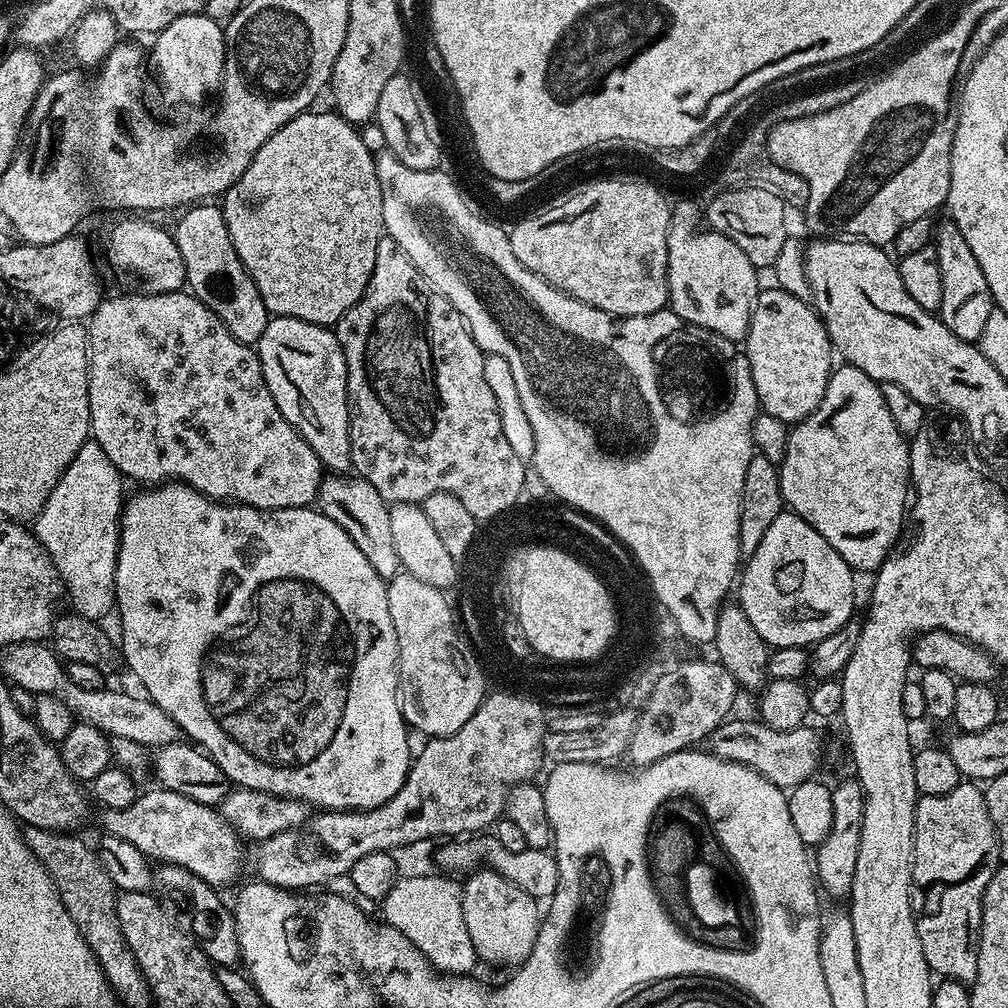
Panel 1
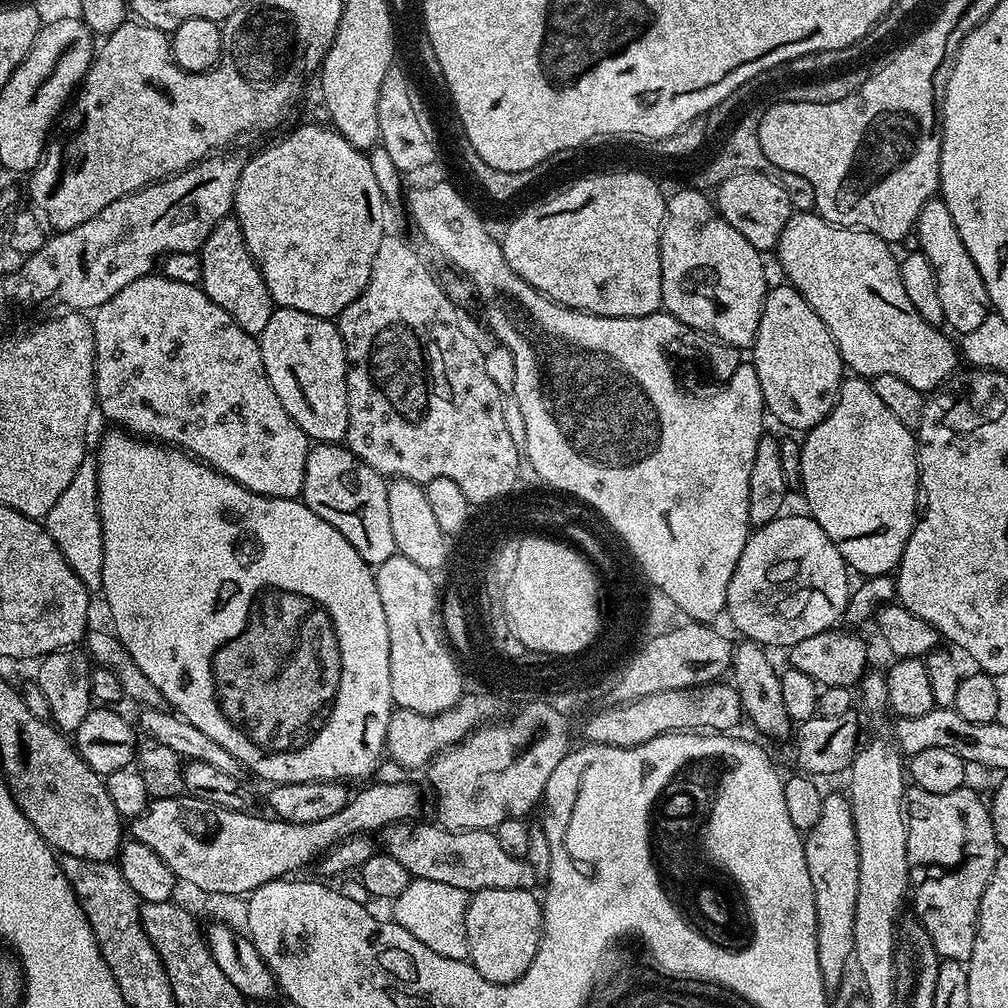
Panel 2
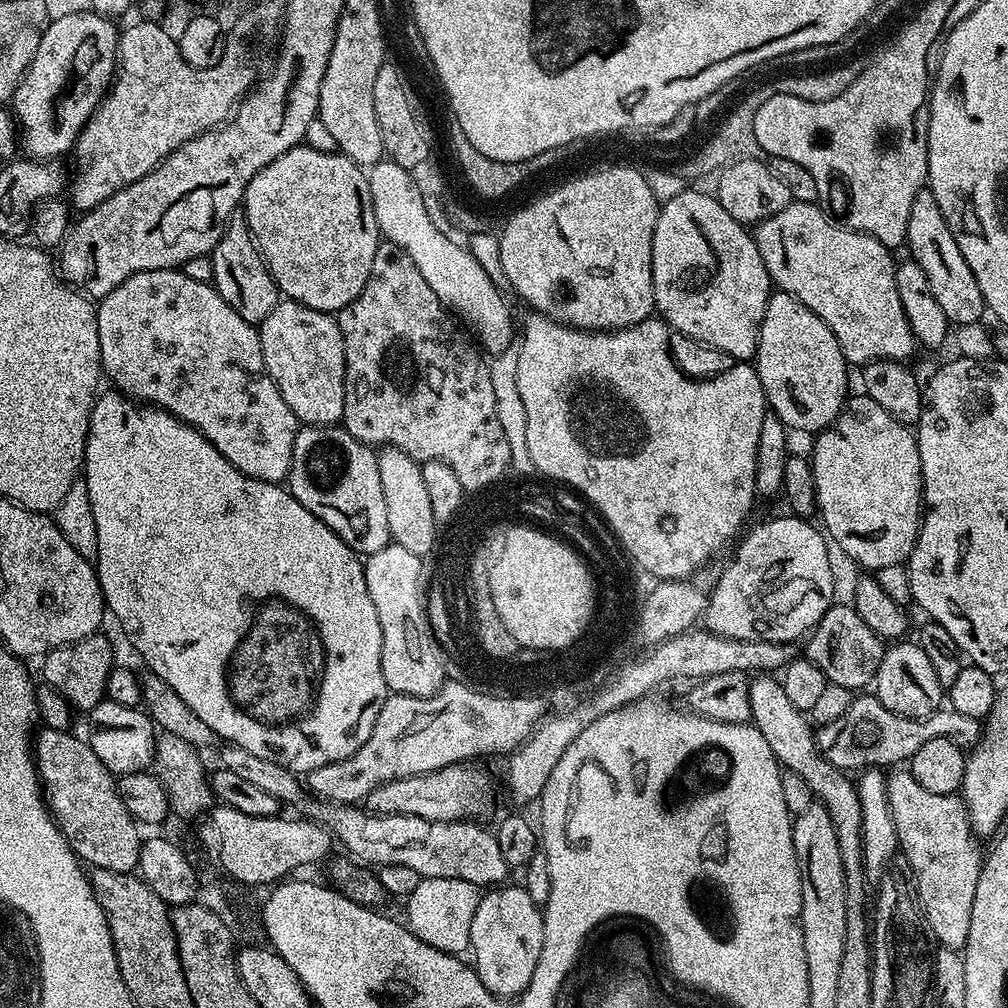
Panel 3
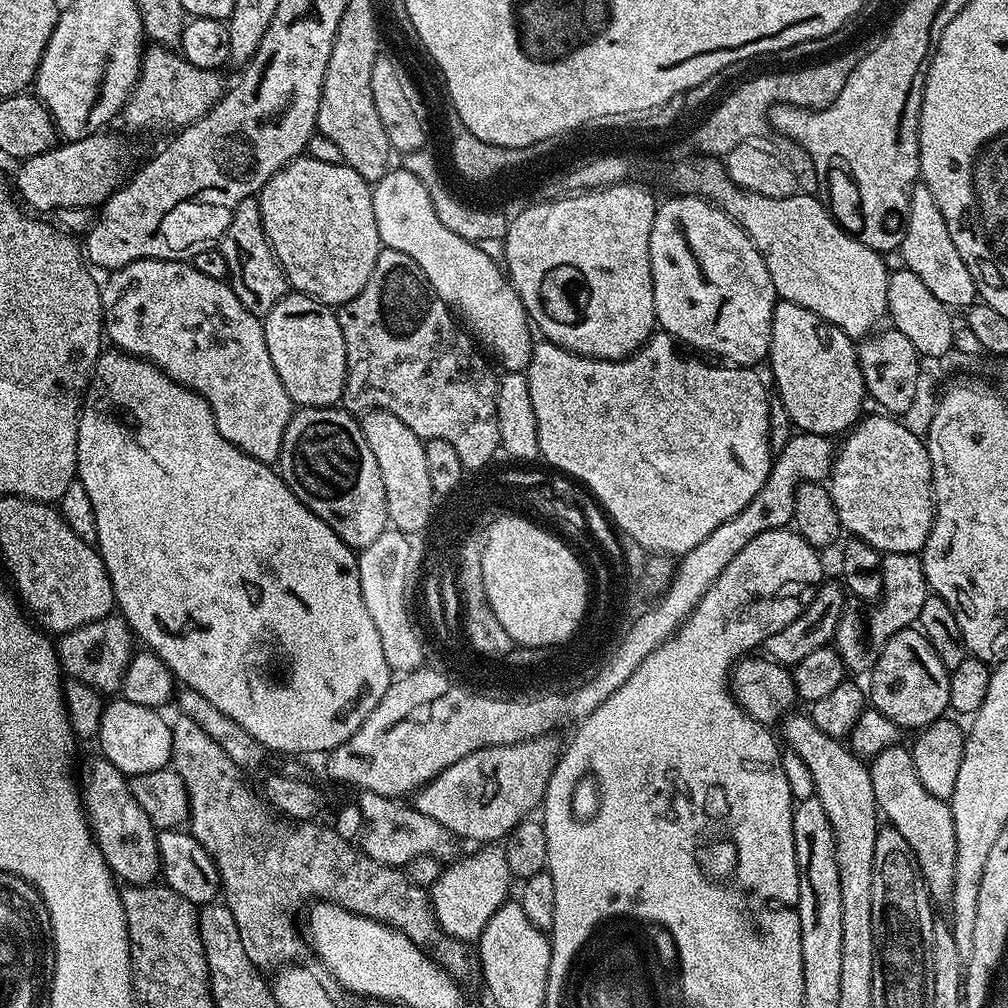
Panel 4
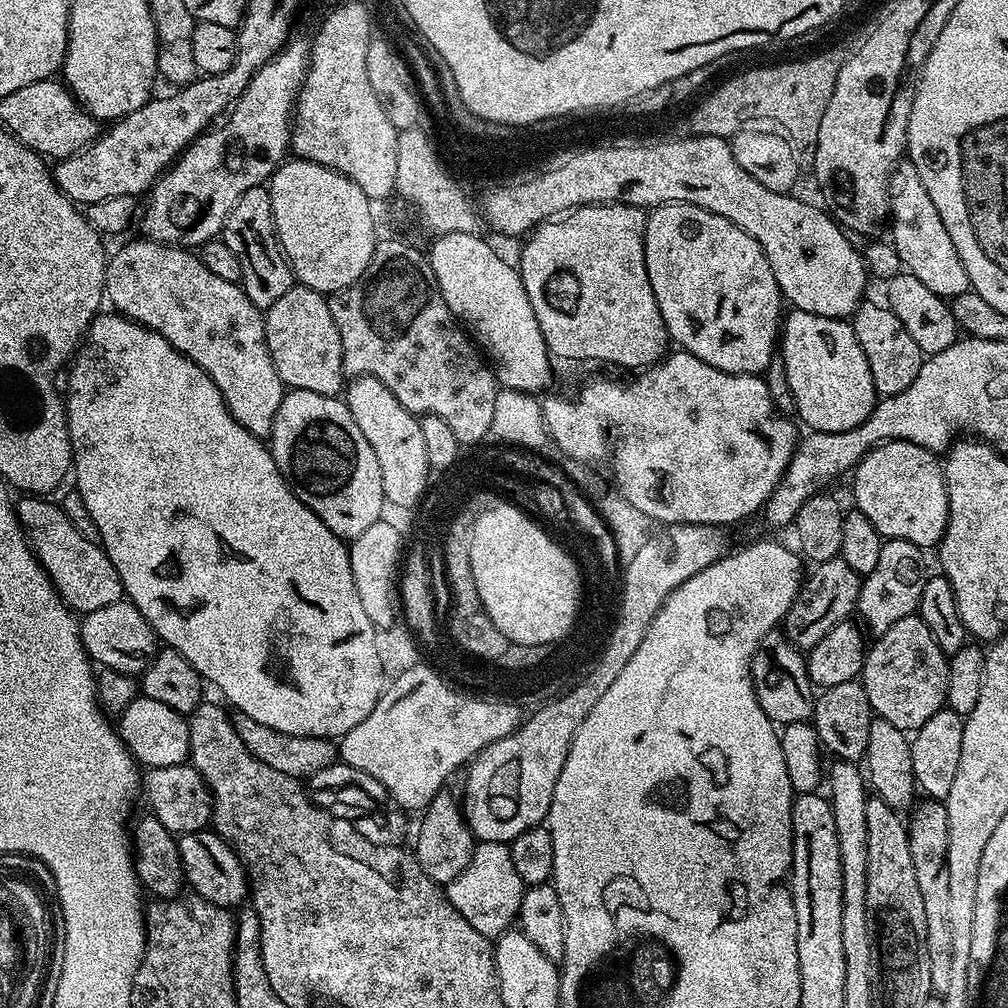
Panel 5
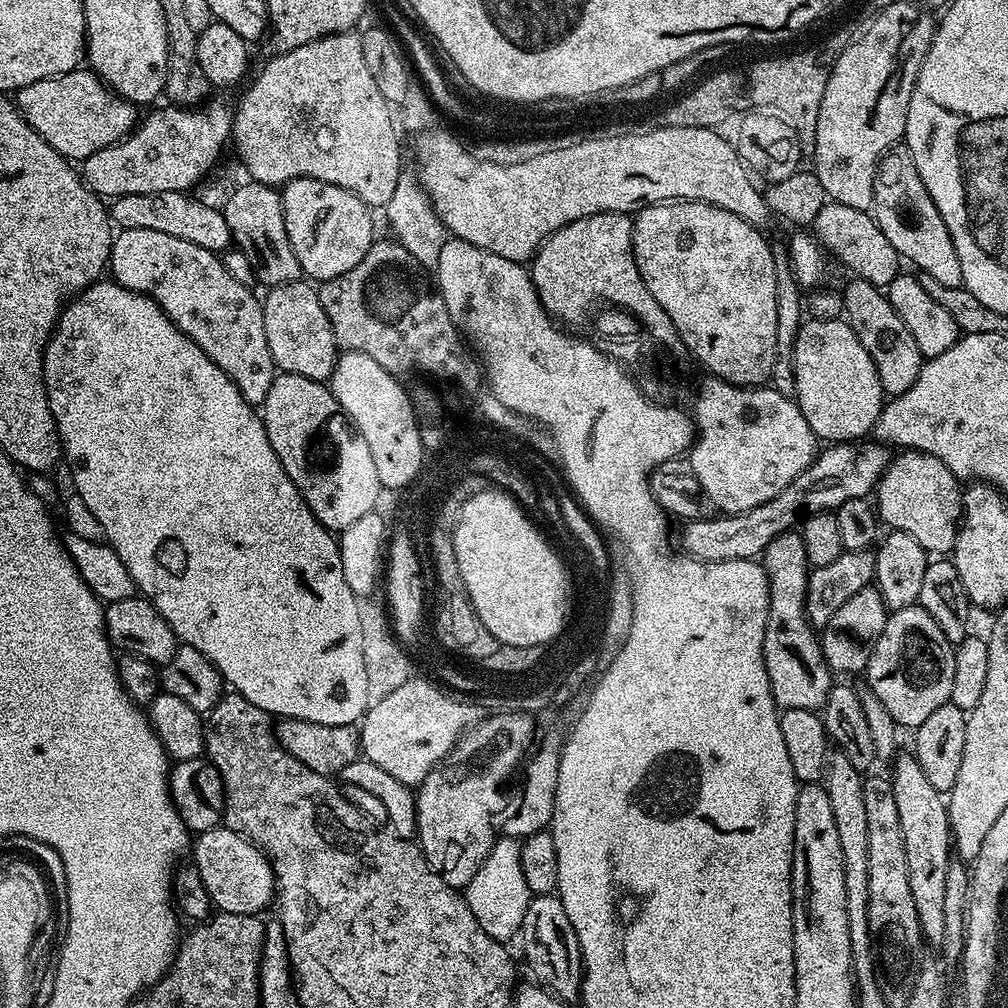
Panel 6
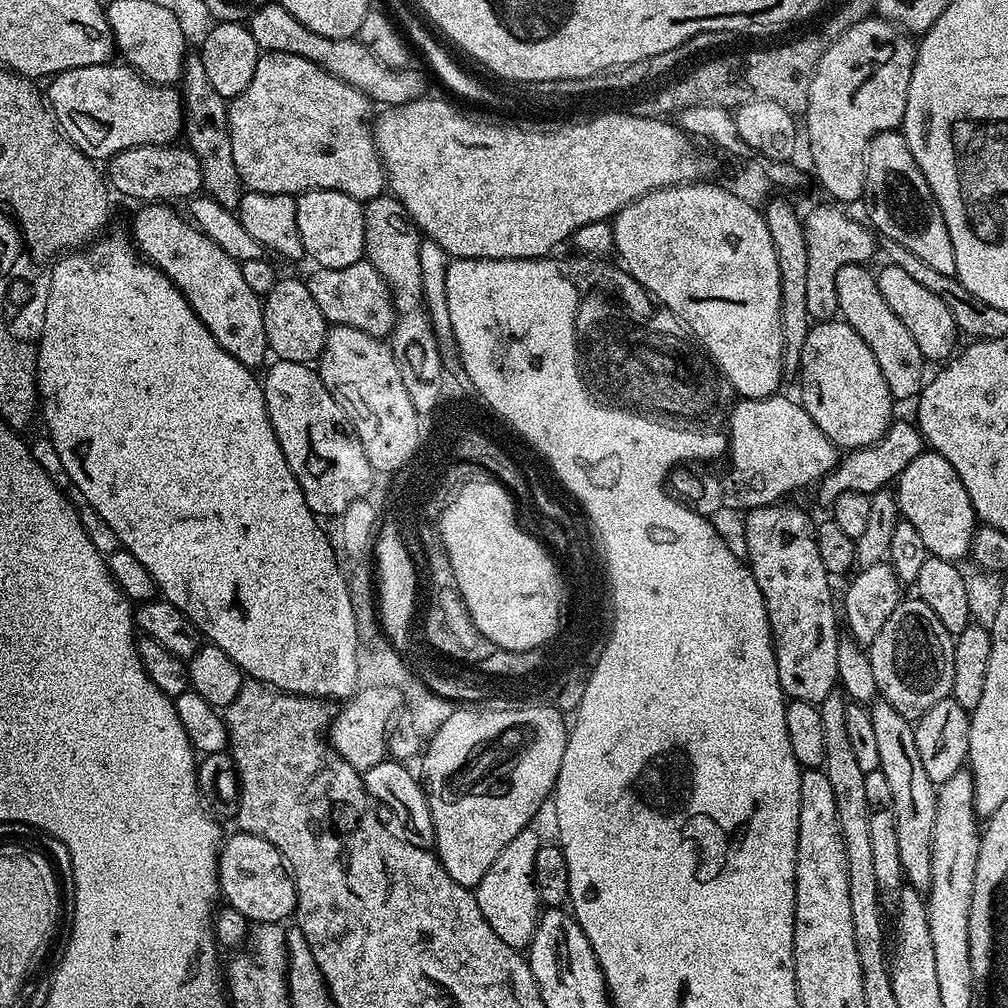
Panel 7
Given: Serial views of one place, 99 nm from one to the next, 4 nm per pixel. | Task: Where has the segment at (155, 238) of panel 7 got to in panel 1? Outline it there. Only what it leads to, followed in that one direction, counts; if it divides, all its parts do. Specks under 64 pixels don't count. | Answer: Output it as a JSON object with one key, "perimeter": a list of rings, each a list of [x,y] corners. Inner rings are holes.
{"perimeter":[[[136,290],[133,296],[112,296],[109,300],[107,297],[101,299],[98,307],[92,311],[91,316],[87,317],[86,327],[88,330],[88,397],[90,398],[90,418],[92,419],[90,436],[94,441],[95,447],[103,450],[106,458],[110,458],[110,462],[114,462],[114,466],[120,471],[121,477],[127,478],[129,481],[131,481],[130,479],[137,480],[140,486],[159,486],[169,482],[189,484],[194,490],[198,490],[204,496],[212,497],[217,502],[245,504],[251,508],[306,508],[319,497],[322,479],[321,462],[314,454],[314,450],[310,450],[310,446],[298,434],[298,430],[294,426],[290,426],[290,422],[286,422],[286,418],[282,414],[282,410],[278,410],[274,398],[270,398],[270,390],[266,386],[266,378],[262,374],[260,358],[256,354],[255,347],[251,344],[238,342],[234,338],[234,334],[230,334],[230,330],[226,330],[226,326],[222,326],[220,319],[197,296],[193,296],[187,290],[179,292],[145,292],[143,290]]]}

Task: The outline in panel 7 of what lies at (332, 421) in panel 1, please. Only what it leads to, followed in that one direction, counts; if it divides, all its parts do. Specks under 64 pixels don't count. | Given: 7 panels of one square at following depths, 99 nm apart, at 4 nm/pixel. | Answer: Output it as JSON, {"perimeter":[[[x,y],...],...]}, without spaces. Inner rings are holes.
{"perimeter":[[[277,279],[274,290],[263,297],[264,325],[271,355],[278,360],[289,360],[299,364],[312,364],[319,361],[330,327],[322,310],[310,295],[307,283],[301,280]]]}

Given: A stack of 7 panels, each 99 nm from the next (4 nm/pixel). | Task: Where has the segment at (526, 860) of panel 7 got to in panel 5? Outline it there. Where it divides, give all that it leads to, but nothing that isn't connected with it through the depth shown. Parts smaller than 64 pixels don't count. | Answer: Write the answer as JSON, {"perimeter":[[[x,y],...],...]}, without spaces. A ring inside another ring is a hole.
{"perimeter":[[[480,842],[473,847],[472,860],[466,866],[466,870],[446,885],[446,895],[448,903],[454,906],[458,914],[462,914],[462,918],[466,918],[466,922],[470,922],[470,926],[474,926],[474,930],[478,930],[478,934],[495,938],[509,931],[517,923],[525,887],[522,878],[518,878],[518,870],[514,870],[509,845]]]}

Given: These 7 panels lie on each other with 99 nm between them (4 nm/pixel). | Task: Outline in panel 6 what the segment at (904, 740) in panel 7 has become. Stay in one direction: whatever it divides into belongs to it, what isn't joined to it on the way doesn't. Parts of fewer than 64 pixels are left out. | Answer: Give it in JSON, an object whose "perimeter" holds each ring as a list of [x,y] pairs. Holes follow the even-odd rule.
{"perimeter":[[[901,751],[899,755],[895,757],[894,763],[891,765],[892,772],[890,771],[890,779],[894,786],[894,799],[898,801],[898,822],[902,822],[902,842],[906,842],[906,867],[910,870],[910,894],[914,897],[914,907],[918,909],[918,922],[920,923],[920,929],[924,935],[925,941],[929,945],[933,944],[936,950],[943,949],[944,935],[946,934],[946,912],[942,910],[944,899],[946,898],[946,874],[948,873],[948,865],[950,863],[950,849],[953,847],[952,842],[952,828],[948,825],[948,805],[945,797],[938,790],[934,790],[934,786],[930,786],[930,782],[926,778],[926,773],[922,770],[922,766],[918,766],[915,755],[911,751]]]}

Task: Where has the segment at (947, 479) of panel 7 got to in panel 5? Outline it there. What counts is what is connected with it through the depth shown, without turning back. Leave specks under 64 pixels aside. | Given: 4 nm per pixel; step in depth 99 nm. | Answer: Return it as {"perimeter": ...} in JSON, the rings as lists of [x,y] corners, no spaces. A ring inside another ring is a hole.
{"perimeter":[[[887,440],[876,448],[870,449],[856,464],[851,473],[852,496],[856,499],[855,511],[866,514],[874,522],[874,530],[887,539],[905,539],[914,546],[929,550],[935,549],[948,525],[948,495],[944,481],[944,466],[937,453],[926,450],[914,442]]]}

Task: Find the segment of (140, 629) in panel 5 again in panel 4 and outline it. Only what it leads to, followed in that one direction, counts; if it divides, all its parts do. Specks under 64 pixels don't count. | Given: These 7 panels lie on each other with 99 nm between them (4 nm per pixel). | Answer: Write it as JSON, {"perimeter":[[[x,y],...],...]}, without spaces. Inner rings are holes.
{"perimeter":[[[113,614],[103,616],[86,626],[63,633],[55,641],[56,657],[65,677],[81,680],[101,694],[115,693],[120,687],[124,671],[134,655],[134,633],[123,616]]]}

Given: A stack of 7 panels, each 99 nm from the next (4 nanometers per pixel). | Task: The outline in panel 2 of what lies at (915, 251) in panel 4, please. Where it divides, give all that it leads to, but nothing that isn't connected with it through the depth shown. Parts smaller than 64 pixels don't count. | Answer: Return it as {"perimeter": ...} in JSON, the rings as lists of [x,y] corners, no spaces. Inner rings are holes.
{"perimeter":[[[933,198],[926,202],[916,219],[914,236],[920,239],[919,251],[930,262],[936,272],[938,282],[938,299],[942,302],[944,324],[952,327],[956,334],[963,334],[982,326],[990,314],[988,291],[946,210],[943,200]]]}

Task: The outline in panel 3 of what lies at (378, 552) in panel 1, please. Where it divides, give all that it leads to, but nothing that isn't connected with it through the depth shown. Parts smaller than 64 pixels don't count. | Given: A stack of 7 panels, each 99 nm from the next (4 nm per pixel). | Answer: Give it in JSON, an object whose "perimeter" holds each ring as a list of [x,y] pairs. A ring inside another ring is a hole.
{"perimeter":[[[309,424],[296,433],[292,468],[286,481],[295,500],[302,502],[310,514],[317,516],[330,531],[342,537],[353,552],[364,558],[385,548],[392,539],[390,526],[386,522],[386,498],[382,494],[382,478],[378,478],[376,457],[377,453],[369,445],[353,438],[343,426]]]}

